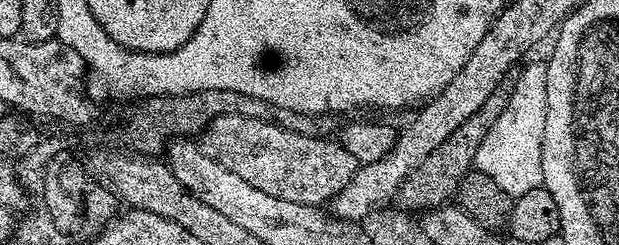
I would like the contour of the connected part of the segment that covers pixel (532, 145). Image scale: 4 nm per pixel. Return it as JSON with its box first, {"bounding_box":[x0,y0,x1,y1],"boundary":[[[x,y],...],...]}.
{"bounding_box":[475,61,548,198],"boundary":[[[546,61],[529,65],[512,85],[506,111],[498,117],[482,141],[475,157],[476,169],[487,176],[512,198],[524,195],[543,185],[541,172],[541,148],[543,147],[545,112],[548,96],[545,83],[548,80]]]}

